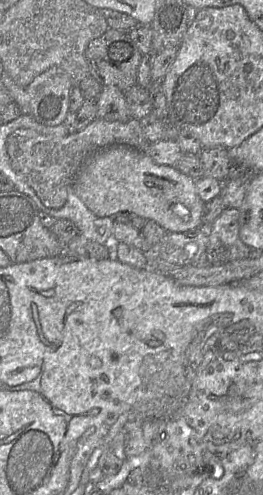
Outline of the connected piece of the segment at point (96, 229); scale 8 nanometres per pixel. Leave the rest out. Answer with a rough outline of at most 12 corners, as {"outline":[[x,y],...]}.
{"outline":[[72,188],[59,209],[43,204],[40,211],[68,219],[79,234],[111,245],[114,217],[98,217]]}

